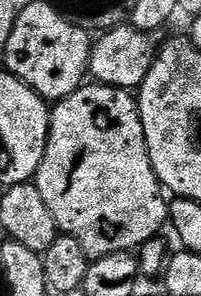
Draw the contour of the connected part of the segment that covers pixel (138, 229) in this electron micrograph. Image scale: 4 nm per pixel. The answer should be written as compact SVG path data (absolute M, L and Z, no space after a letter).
M94 81L53 104L50 136L36 182L40 197L44 197L44 205L48 205L48 213L52 213L59 232L76 237L92 261L121 251L137 252L149 239L159 238L161 231L158 230L168 223L168 199L150 160L137 98L121 87L107 87Z

